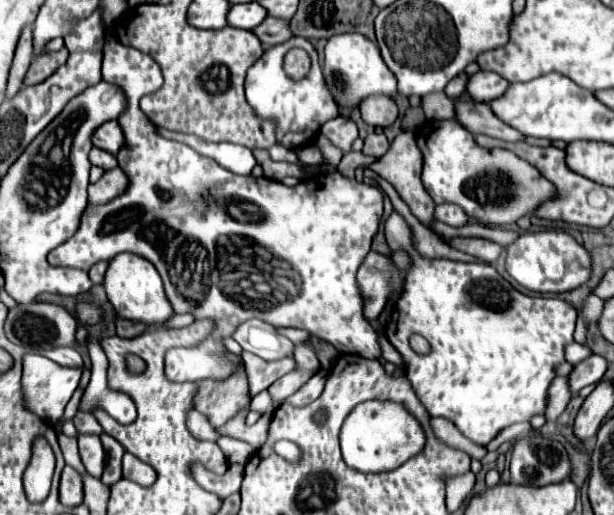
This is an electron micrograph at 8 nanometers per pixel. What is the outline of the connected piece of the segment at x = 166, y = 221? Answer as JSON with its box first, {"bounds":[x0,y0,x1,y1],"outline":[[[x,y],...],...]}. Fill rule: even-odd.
{"bounds":[48,36,384,382],"outline":[[[112,36],[104,44],[102,80],[122,86],[128,102],[118,118],[124,132],[124,146],[116,158],[118,166],[128,174],[130,184],[128,190],[114,200],[100,206],[88,206],[80,216],[80,226],[74,236],[56,246],[48,254],[48,262],[54,266],[90,270],[98,260],[112,260],[120,252],[134,252],[148,258],[164,280],[164,292],[174,314],[192,314],[196,320],[214,322],[212,334],[200,344],[192,348],[170,348],[170,352],[166,352],[166,376],[174,382],[196,382],[200,378],[224,378],[234,374],[238,364],[226,357],[222,338],[232,336],[234,328],[250,318],[264,320],[276,328],[292,326],[308,330],[310,334],[328,340],[342,354],[378,360],[382,350],[376,330],[364,318],[356,272],[368,256],[372,238],[378,232],[384,204],[382,190],[350,180],[338,170],[300,180],[292,188],[265,176],[238,176],[212,158],[200,156],[190,146],[162,138],[138,108],[138,100],[144,94],[152,94],[164,84],[160,66],[148,54],[122,46]]]}

